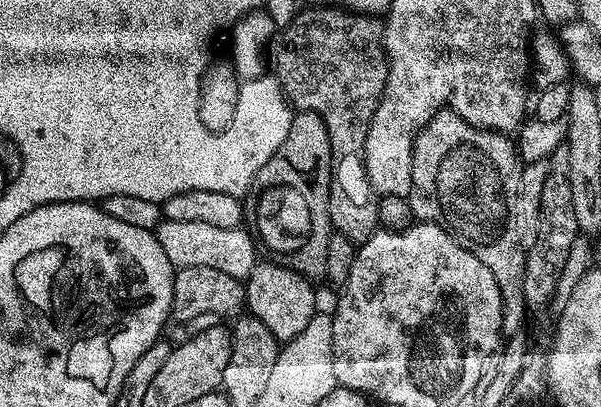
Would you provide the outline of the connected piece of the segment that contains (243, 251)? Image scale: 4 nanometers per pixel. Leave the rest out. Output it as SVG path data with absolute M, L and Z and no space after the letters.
M165 220L157 227L155 233L163 252L167 252L167 260L171 260L175 268L182 266L217 268L219 272L227 272L227 276L244 280L259 261L254 235L246 230L245 228L235 230L214 228L212 224L183 224Z

